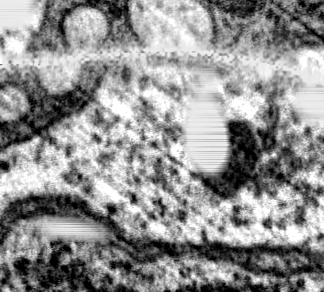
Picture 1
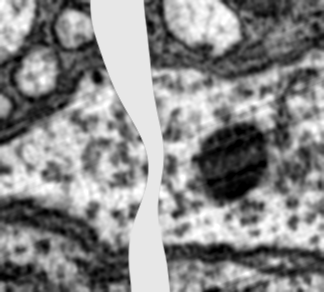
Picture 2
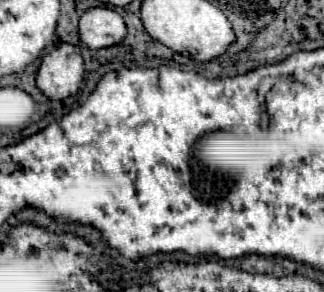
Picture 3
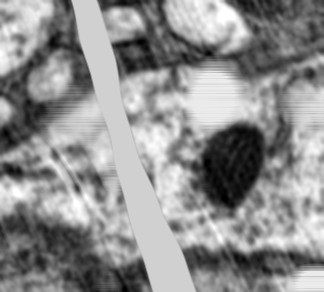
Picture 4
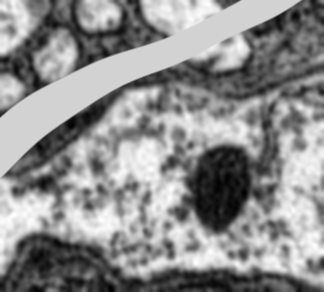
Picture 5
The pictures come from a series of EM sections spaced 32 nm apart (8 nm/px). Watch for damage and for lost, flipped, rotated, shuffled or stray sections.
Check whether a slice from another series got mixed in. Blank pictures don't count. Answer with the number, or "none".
none

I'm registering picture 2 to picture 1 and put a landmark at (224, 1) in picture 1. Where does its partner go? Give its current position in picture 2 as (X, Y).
(247, 1)

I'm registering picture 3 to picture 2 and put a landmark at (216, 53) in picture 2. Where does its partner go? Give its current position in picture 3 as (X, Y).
(200, 54)

